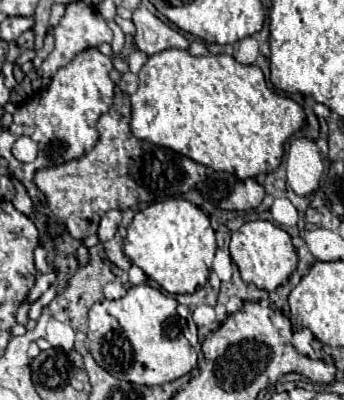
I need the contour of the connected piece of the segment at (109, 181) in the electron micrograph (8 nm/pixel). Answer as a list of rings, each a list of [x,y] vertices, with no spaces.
[[[117,92],[113,106],[97,122],[99,140],[93,150],[81,158],[63,162],[61,166],[41,168],[33,178],[37,190],[43,192],[49,216],[55,216],[77,240],[95,234],[105,212],[113,208],[135,208],[139,204],[141,192],[149,194],[149,202],[177,198],[205,178],[205,166],[193,162],[191,158],[151,142],[145,142],[143,146],[143,140],[137,140],[131,134],[129,120],[129,96],[125,92]]]

